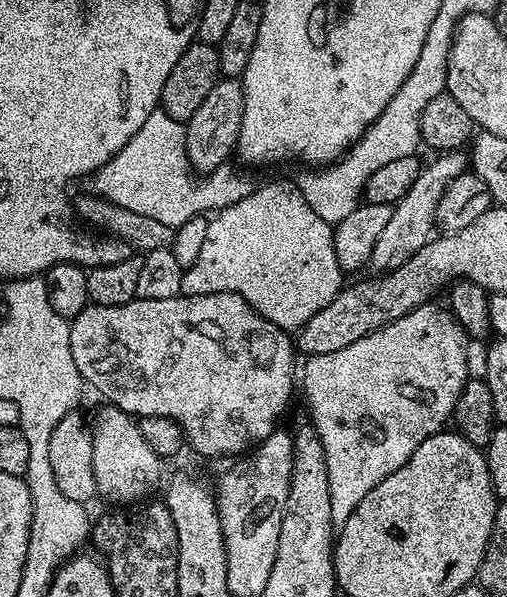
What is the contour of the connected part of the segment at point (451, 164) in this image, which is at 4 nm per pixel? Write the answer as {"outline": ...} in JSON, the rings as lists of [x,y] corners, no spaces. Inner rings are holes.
{"outline":[[[454,149],[450,153],[442,153],[433,158],[429,165],[427,162],[421,168],[418,179],[414,179],[414,187],[410,187],[410,191],[406,191],[406,195],[402,195],[402,199],[392,206],[390,223],[386,223],[382,235],[378,235],[378,240],[374,242],[370,265],[371,268],[376,268],[373,270],[377,274],[388,273],[392,269],[402,267],[406,259],[422,251],[424,244],[432,240],[434,230],[437,228],[438,203],[442,200],[446,187],[450,187],[450,183],[458,179],[458,175],[465,173],[470,165],[469,154],[464,149]]]}

